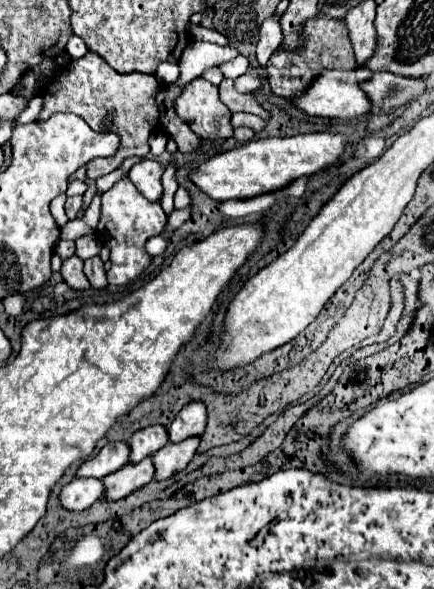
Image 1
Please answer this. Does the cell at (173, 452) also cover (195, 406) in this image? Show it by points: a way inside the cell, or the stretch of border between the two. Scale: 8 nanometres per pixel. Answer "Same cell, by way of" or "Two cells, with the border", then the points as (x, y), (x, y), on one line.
Two cells, with the border (171, 442), (179, 443), (184, 442), (189, 438), (195, 438), (196, 435), (201, 436)

